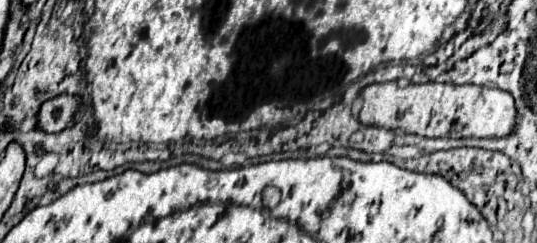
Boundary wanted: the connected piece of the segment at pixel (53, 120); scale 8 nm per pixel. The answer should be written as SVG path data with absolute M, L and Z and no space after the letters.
M61 94L57 98L51 98L41 104L35 126L43 132L61 132L61 130L73 126L73 122L75 122L73 116L75 116L77 106L79 106L77 96Z

